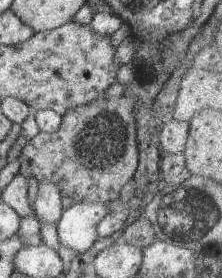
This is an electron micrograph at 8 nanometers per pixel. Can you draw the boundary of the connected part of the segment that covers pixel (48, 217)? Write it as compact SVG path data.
M41 182L33 204L34 218L44 224L57 224L63 215L62 198L60 188L54 182Z

